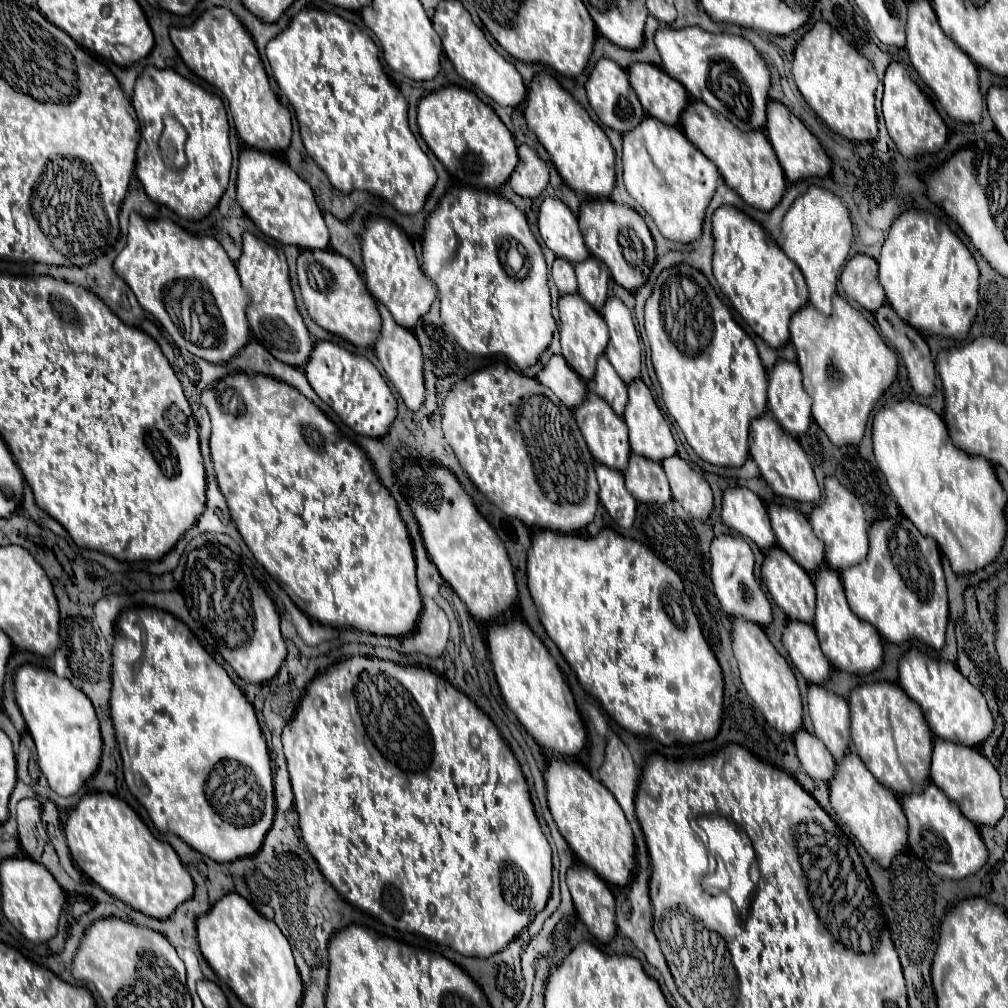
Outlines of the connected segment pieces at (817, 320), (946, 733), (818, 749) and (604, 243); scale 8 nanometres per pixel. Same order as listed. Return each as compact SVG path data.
M833 297L833 315L825 317L813 305L803 305L791 317L791 341L803 371L803 385L813 399L813 419L833 445L859 443L869 413L883 391L897 377L897 355L885 345L877 329L843 297Z
M913 647L899 661L899 685L923 709L929 729L939 739L977 747L993 731L995 723L985 703L985 697L949 661L935 661L929 655L921 653L917 647Z
M799 729L795 735L795 747L797 747L797 757L803 765L803 769L813 777L821 781L829 781L835 773L835 761L829 749L825 749L825 743L817 739L813 733Z
M597 197L583 205L579 213L579 229L591 255L605 261L611 277L629 291L637 291L649 277L655 263L655 243L645 219L627 205Z

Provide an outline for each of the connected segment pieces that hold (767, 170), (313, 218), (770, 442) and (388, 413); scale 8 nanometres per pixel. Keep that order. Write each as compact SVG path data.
M691 101L685 107L681 115L681 127L689 141L717 165L723 181L737 191L745 203L761 211L771 211L781 201L787 189L787 179L767 135L761 129L753 133L741 133L741 129L733 127L731 121L725 121L725 117L709 109L703 101Z
M243 149L239 157L237 201L253 223L271 239L301 249L327 249L329 231L315 203L311 187L281 159L257 149Z
M769 411L751 421L749 451L751 451L751 457L755 459L755 463L759 465L763 479L771 485L775 495L789 497L789 499L795 499L801 503L803 501L811 501L811 503L819 501L821 491L819 491L819 485L815 481L813 469L811 469L811 463L807 459L805 451L801 449L801 445L795 437L781 433L781 425L777 425L777 421L773 421L773 415Z
M317 341L305 367L313 391L349 425L355 433L367 437L383 437L397 415L397 401L377 371L363 355L355 355L333 341Z

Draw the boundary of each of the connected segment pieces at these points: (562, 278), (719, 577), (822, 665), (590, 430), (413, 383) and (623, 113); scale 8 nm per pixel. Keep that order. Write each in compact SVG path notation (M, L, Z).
M557 257L551 267L551 275L553 275L553 281L555 281L561 295L577 293L577 277L575 277L573 265L569 261Z
M719 535L711 543L711 563L713 563L711 579L713 579L715 595L721 603L721 609L727 615L745 617L745 619L749 619L761 627L769 625L771 623L771 605L769 605L763 589L759 587L755 575L753 575L755 559L753 559L751 547L741 537Z
M789 621L783 631L783 647L807 683L823 685L831 673L829 659L821 653L811 623Z
M589 393L585 397L585 401L575 409L575 419L577 419L577 425L579 425L585 441L587 441L591 455L599 463L603 463L611 469L625 471L625 465L631 455L631 445L629 445L629 433L627 433L627 425L623 421L623 417L613 413L613 407L603 397L597 397L597 393Z
M377 305L379 307L379 313L381 313L381 319L383 319L383 329L381 329L381 335L375 343L375 355L377 359L381 361L385 373L387 373L387 379L395 385L395 389L399 391L399 395L403 397L405 405L411 409L411 411L417 411L425 399L425 379L423 379L423 355L421 355L421 347L419 347L419 341L417 337L397 325L389 313L389 309L385 309L385 305Z
M609 59L597 61L595 69L591 71L591 75L585 83L585 91L587 91L587 99L593 107L593 111L601 119L601 123L619 133L625 133L625 131L637 127L641 123L641 119L645 117L645 111L627 81L627 73L619 65L613 65L613 61L609 61Z

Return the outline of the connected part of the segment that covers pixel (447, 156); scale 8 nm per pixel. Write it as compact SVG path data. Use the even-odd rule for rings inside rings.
M445 85L419 101L417 123L421 137L447 167L447 171L469 187L497 191L507 183L517 167L517 145L511 131L497 113L473 91L457 85Z

